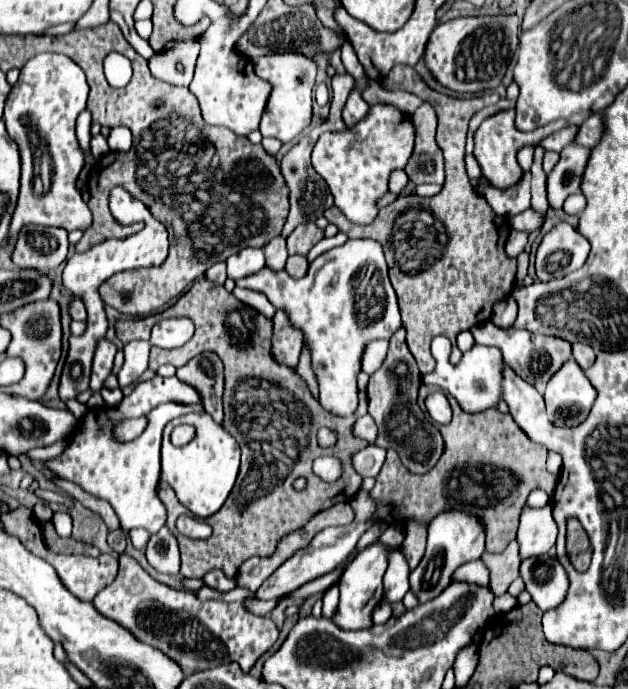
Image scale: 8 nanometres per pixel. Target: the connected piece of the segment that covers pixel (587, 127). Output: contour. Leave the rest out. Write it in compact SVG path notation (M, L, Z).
M603 113L591 115L579 128L574 143L584 147L595 147L599 143L601 135L605 133L605 123L603 123Z

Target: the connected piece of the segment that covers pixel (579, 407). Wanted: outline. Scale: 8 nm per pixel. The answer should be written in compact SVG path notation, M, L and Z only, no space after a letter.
M569 359L549 381L547 391L545 391L545 403L547 403L547 415L551 419L553 425L557 427L575 427L579 423L583 423L593 407L597 399L597 391L595 387L589 383L585 371L573 361Z

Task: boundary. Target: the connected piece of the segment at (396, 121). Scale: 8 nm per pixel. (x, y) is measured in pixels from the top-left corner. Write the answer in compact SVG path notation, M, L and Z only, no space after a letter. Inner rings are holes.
M371 105L369 113L355 125L343 131L323 133L313 147L313 167L325 179L335 205L347 219L359 225L371 223L377 213L377 201L389 191L389 175L395 169L405 169L415 141L411 117L393 105Z

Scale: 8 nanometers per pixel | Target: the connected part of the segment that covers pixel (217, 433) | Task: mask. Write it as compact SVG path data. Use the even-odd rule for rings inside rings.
M207 411L187 413L187 415L181 415L181 417L173 419L171 423L167 423L167 427L163 431L161 481L169 483L173 487L177 499L191 513L195 513L195 517L207 519L209 515L213 515L221 509L227 495L231 493L235 479L237 479L237 473L239 473L239 457L241 457L239 443L223 429L223 425L215 423ZM181 423L193 425L197 429L197 435L185 447L175 447L169 441L169 435L171 435L171 429L175 425L181 425ZM209 475L213 475L213 477L209 477Z

